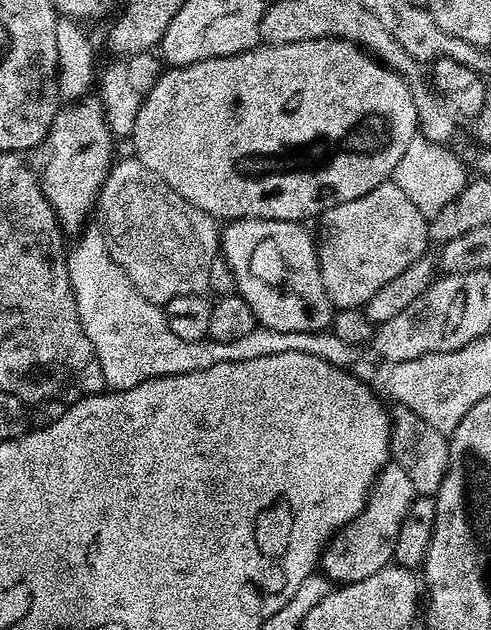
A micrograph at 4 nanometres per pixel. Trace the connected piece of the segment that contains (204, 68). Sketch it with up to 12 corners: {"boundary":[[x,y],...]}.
{"boundary":[[352,41],[168,68],[129,144],[220,222],[390,182],[403,74]]}

